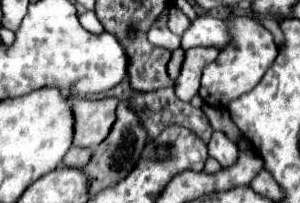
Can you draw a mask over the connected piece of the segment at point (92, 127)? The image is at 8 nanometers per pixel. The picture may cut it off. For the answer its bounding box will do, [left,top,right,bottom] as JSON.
[72,98,114,148]

